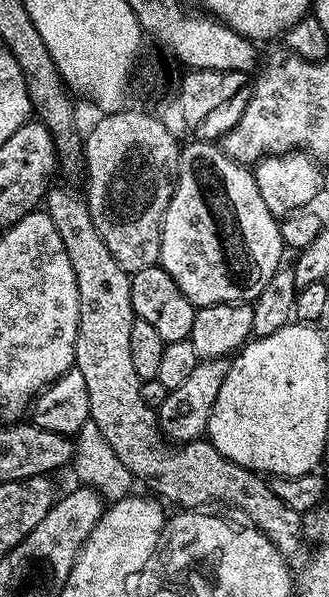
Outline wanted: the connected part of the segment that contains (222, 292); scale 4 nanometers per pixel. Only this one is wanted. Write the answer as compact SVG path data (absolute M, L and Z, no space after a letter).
M194 139L180 149L177 157L177 178L173 185L171 202L161 223L160 267L175 278L175 286L187 294L194 309L216 304L243 304L257 299L257 295L271 282L271 274L282 267L281 255L287 252L281 237L278 217L267 210L255 186L252 171L237 164L223 150L208 140Z

